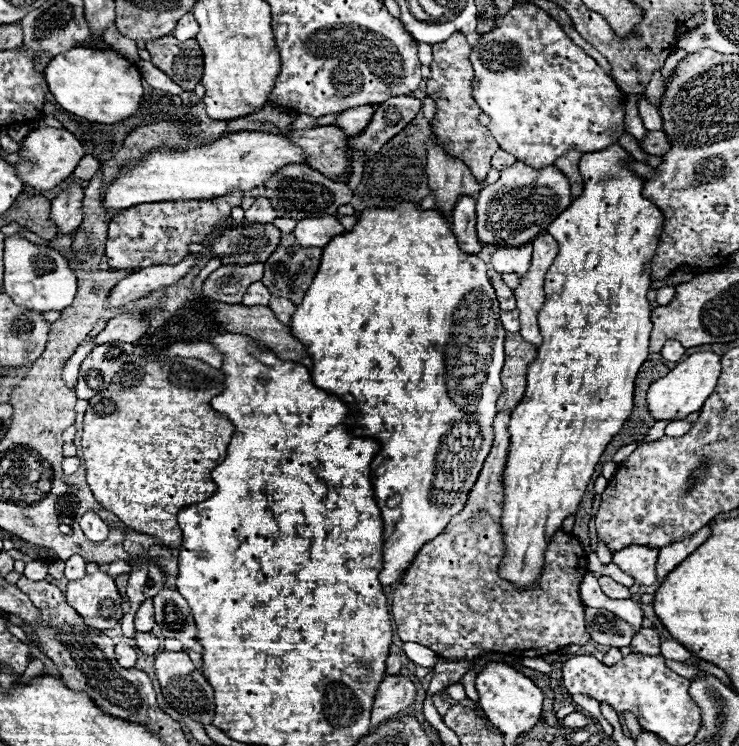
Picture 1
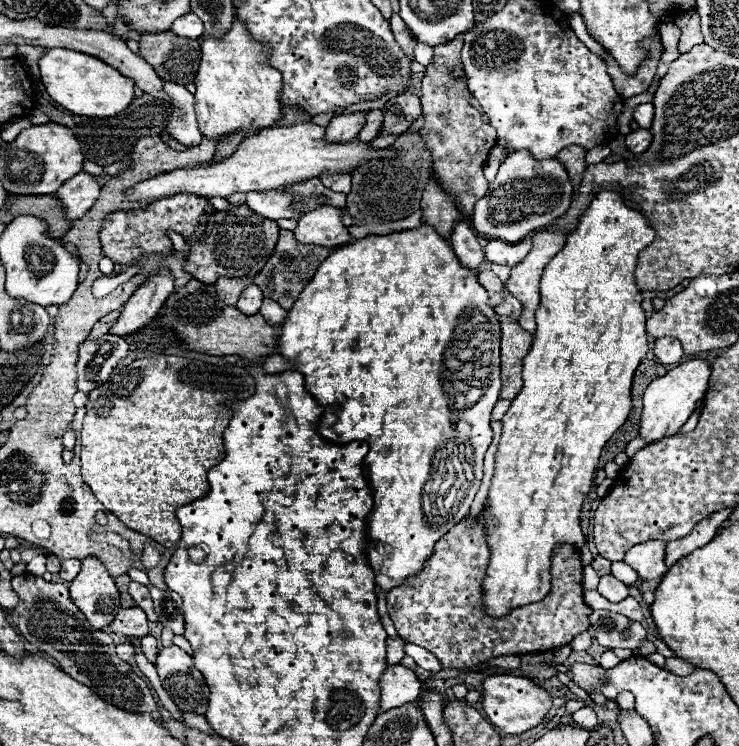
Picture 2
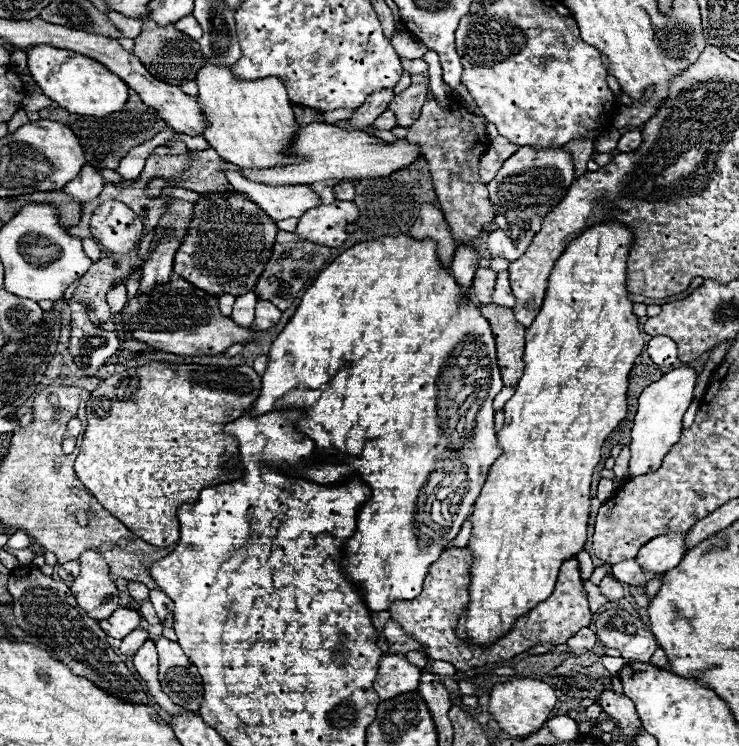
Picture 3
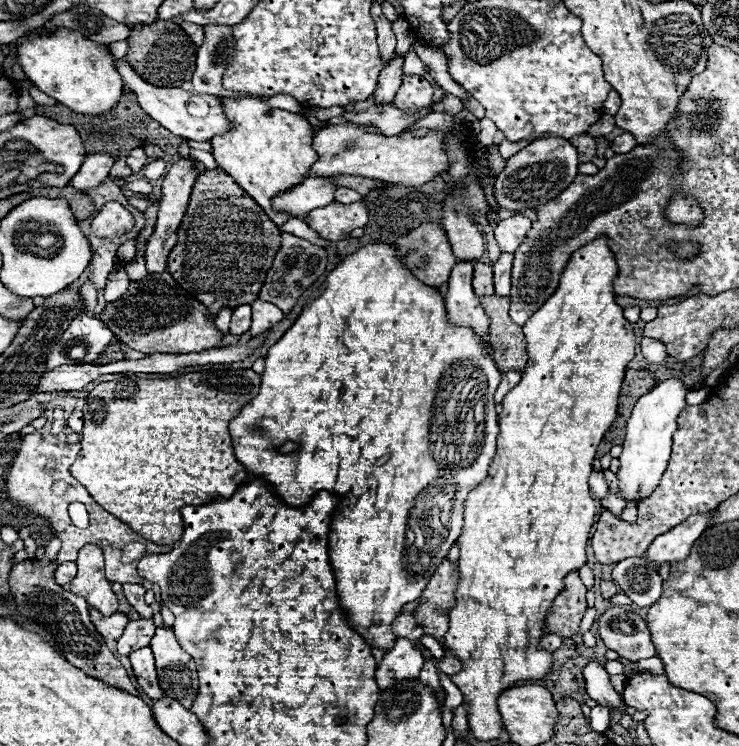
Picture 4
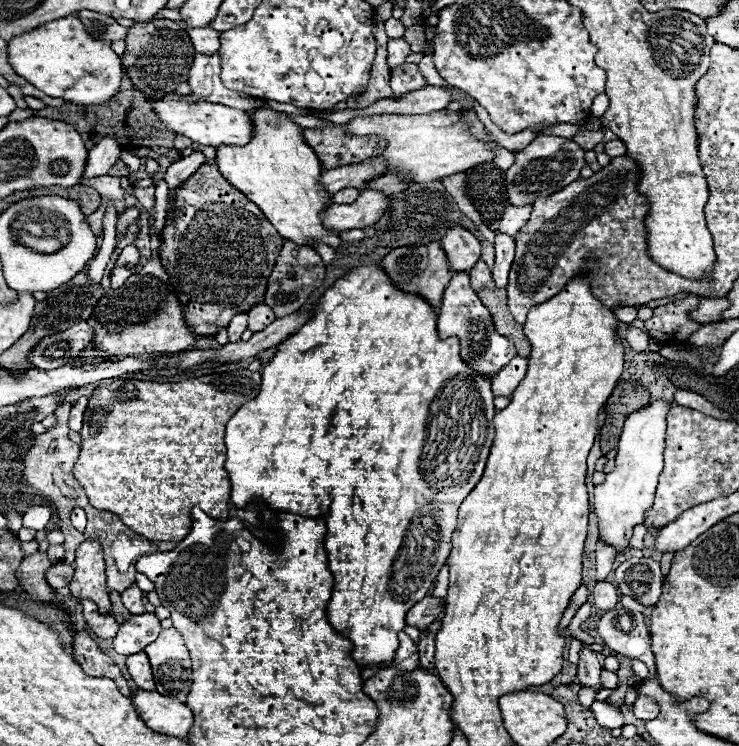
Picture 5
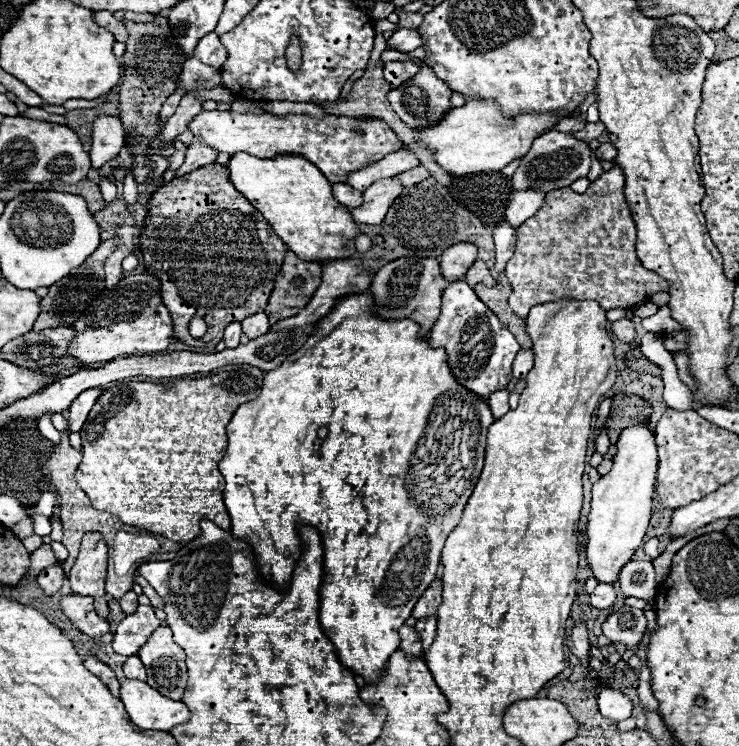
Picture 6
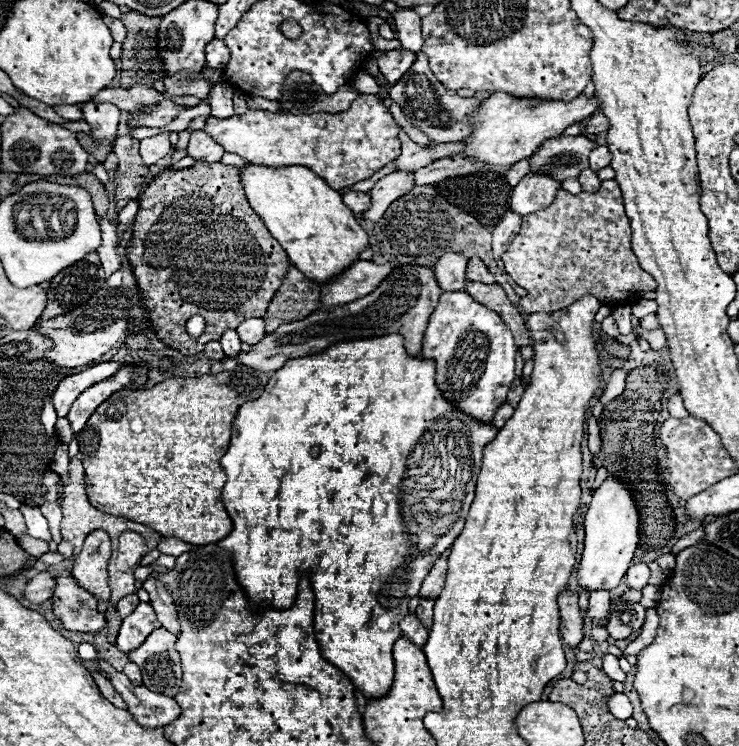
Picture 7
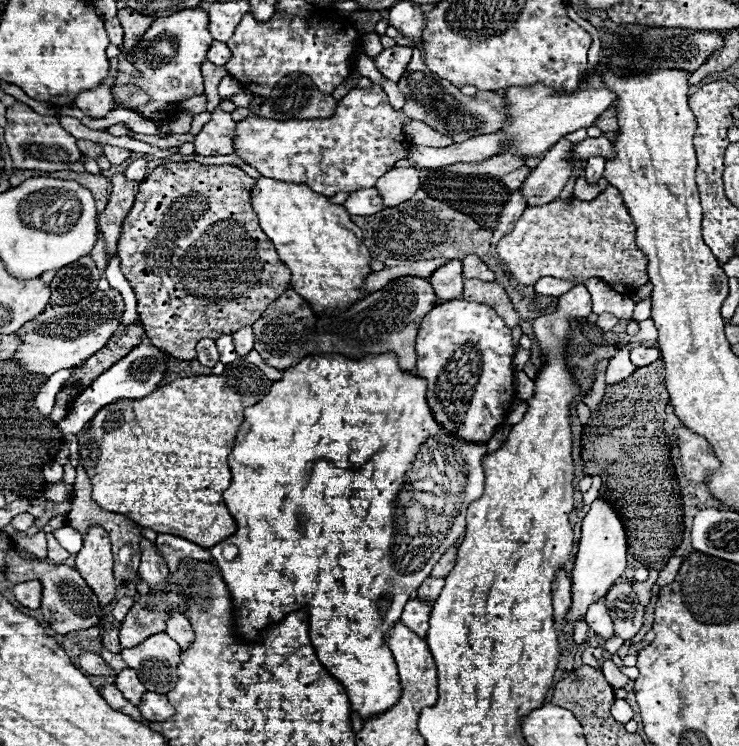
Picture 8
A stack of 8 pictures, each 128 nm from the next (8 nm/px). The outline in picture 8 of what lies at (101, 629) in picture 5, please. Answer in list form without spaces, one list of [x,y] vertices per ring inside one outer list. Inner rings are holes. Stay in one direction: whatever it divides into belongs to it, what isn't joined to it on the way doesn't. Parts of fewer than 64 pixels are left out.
[[[12,550],[6,556],[6,576],[12,584],[20,584],[20,582],[28,582],[28,580],[40,580],[42,582],[42,614],[44,618],[50,622],[50,628],[56,630],[58,634],[70,634],[76,630],[88,630],[100,624],[102,620],[102,608],[98,604],[96,594],[86,586],[84,578],[80,578],[80,574],[66,566],[66,564],[48,564],[42,560],[24,560],[16,554],[16,550]]]

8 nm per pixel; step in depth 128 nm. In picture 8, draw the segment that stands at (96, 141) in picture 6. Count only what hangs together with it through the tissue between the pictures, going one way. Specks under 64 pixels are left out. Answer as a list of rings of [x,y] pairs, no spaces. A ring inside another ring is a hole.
[[[100,84],[96,90],[86,90],[84,94],[78,94],[74,106],[90,118],[104,118],[114,108],[114,100],[110,96],[110,88]]]

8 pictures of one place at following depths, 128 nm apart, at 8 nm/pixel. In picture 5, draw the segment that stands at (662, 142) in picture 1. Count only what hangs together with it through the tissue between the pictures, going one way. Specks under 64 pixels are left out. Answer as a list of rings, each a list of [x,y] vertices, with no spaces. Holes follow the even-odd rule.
[[[612,140],[606,144],[606,150],[604,150],[610,158],[616,158],[616,156],[624,156],[626,154],[626,144],[622,140]]]

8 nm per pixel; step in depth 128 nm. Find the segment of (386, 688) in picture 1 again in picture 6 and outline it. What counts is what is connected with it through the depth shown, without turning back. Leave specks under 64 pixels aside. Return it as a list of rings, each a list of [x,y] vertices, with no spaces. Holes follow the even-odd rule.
[[[404,624],[404,626],[398,630],[398,634],[400,634],[400,638],[402,638],[400,652],[404,652],[408,658],[420,658],[420,656],[422,656],[422,646],[420,646],[420,636],[416,634],[416,630]]]

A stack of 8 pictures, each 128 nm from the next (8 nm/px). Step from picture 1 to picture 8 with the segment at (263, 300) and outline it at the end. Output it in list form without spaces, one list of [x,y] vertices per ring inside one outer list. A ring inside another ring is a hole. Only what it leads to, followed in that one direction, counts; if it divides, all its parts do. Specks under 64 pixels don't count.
[[[224,334],[216,340],[216,346],[218,346],[218,352],[220,352],[220,362],[224,364],[230,364],[234,360],[238,360],[240,356],[236,354],[234,350],[234,342],[232,342],[232,336],[230,334]]]

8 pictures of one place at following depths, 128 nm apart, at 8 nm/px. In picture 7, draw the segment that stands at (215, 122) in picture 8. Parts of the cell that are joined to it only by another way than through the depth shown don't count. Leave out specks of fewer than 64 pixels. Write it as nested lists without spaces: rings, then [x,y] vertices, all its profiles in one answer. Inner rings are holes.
[[[226,82],[216,84],[210,90],[210,96],[208,96],[208,102],[212,106],[212,116],[216,116],[216,118],[228,118],[228,114],[234,114],[232,96],[234,96],[234,88],[232,86],[228,86]],[[194,130],[190,144],[188,144],[188,156],[192,156],[196,162],[218,162],[224,154],[224,148],[214,142],[212,138],[208,138],[208,134],[204,134],[204,130]]]

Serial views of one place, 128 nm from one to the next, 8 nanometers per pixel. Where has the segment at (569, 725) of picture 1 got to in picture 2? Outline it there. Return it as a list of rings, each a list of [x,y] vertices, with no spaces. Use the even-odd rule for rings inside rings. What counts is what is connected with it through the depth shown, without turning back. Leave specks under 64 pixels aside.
[[[580,708],[580,710],[576,710],[576,712],[572,714],[572,720],[574,720],[580,728],[590,730],[590,728],[596,726],[596,712],[594,712],[592,708]]]

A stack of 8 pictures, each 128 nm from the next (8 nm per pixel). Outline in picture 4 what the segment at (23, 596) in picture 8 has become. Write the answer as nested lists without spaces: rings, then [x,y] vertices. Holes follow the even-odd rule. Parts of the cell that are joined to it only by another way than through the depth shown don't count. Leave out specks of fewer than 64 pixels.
[[[76,562],[58,564],[58,570],[56,570],[56,582],[58,584],[68,584],[68,582],[72,582],[74,576],[76,576]]]

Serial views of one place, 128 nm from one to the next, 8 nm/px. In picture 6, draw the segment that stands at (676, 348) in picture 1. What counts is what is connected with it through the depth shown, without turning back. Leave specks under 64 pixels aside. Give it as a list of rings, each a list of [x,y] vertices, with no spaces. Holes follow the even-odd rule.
[[[618,320],[618,322],[612,322],[612,332],[614,332],[616,338],[622,340],[624,344],[634,344],[634,342],[636,342],[636,334],[638,334],[632,320]]]

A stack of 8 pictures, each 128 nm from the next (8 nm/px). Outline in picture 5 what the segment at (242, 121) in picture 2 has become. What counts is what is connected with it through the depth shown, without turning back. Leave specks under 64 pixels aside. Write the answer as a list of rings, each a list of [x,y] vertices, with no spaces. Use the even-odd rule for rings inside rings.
[[[256,108],[250,112],[250,118],[252,118],[254,130],[252,130],[252,138],[246,146],[218,146],[218,150],[216,150],[216,164],[222,172],[222,176],[228,182],[232,182],[232,186],[236,186],[242,194],[246,194],[246,198],[252,200],[264,212],[264,216],[274,224],[274,228],[284,238],[288,238],[296,244],[308,244],[308,246],[312,246],[312,238],[318,242],[324,242],[332,248],[340,246],[340,236],[328,234],[328,230],[322,228],[322,222],[318,216],[332,202],[324,194],[324,190],[320,190],[318,178],[320,178],[322,166],[320,166],[320,160],[316,158],[316,152],[304,140],[304,128],[298,126],[296,122],[292,122],[290,114],[276,112],[270,108]]]

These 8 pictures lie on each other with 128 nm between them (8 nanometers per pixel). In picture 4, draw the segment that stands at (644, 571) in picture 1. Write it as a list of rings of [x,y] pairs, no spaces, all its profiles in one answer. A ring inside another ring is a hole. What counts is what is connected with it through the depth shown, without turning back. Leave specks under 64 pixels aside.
[[[696,514],[666,534],[660,534],[648,546],[646,558],[656,564],[672,564],[688,558],[694,540],[708,528],[708,518],[712,518],[712,514]]]

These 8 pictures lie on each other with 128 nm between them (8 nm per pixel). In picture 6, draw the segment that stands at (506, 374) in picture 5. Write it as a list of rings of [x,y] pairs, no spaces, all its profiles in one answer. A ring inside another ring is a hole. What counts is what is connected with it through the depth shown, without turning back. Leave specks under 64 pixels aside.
[[[520,350],[512,366],[512,376],[526,376],[532,370],[532,364],[534,364],[532,350]],[[502,388],[502,390],[496,390],[496,392],[492,392],[488,396],[488,404],[492,408],[494,418],[500,418],[500,416],[504,416],[510,410],[510,406],[508,406],[508,394],[510,394],[508,388]]]

